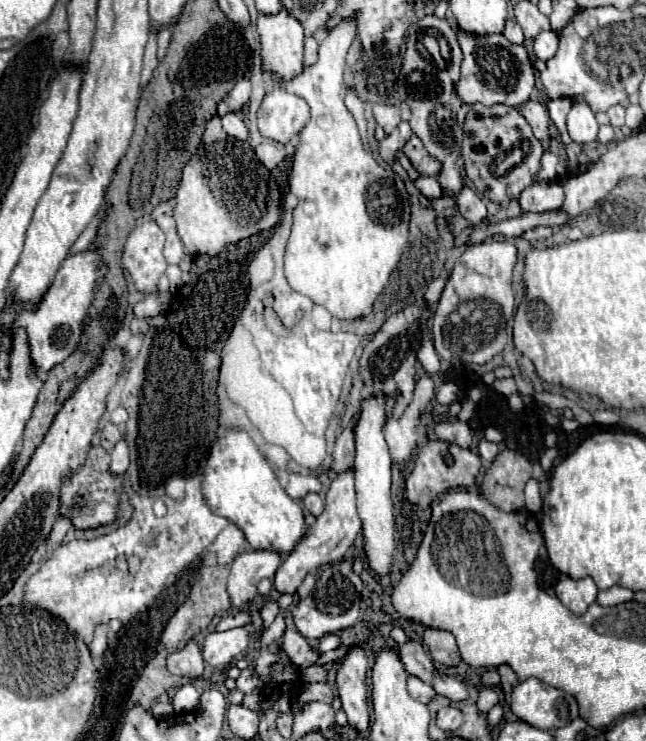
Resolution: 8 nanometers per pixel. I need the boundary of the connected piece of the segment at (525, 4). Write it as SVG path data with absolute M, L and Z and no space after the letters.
M519 1L515 5L515 17L523 27L525 39L535 39L541 31L549 29L549 19L531 1Z

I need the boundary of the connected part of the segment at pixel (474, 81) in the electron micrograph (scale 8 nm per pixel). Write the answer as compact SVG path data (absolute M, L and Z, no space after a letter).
M457 29L457 37L463 49L461 79L457 83L457 95L465 103L505 103L505 105L523 105L529 101L529 95L535 87L535 71L529 61L529 53L523 45L513 45L503 35L469 35Z

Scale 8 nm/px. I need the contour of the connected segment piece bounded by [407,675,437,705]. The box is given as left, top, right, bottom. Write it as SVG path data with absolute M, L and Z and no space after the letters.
M413 675L409 677L407 687L409 687L411 697L426 705L437 695L437 691L429 683L425 683L425 681L421 681L419 677L413 677Z

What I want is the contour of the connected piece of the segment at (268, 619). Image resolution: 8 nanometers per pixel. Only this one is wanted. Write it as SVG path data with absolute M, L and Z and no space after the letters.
M267 601L267 603L259 609L259 613L261 613L261 619L263 619L263 627L267 629L267 627L273 623L275 615L279 613L279 607L277 607L275 601Z

